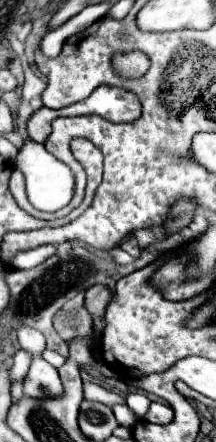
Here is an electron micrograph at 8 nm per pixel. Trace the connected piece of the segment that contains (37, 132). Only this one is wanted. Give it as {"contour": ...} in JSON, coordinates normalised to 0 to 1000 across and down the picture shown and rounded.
{"contour":[[[194,240],[185,249],[167,249],[139,271],[130,271],[130,308],[176,321],[176,317],[213,317],[231,303],[231,276],[269,262],[296,262],[296,244],[287,249],[241,249]]]}

